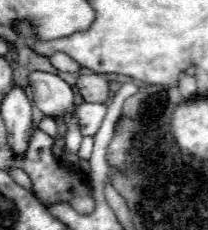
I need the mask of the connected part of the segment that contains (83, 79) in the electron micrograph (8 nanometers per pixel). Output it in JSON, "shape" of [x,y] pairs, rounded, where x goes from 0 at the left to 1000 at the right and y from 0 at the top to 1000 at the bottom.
{"shape":[[[462,317],[385,326],[365,370],[375,370],[404,439],[510,448],[529,422],[529,361],[500,343],[500,326],[462,326]]]}

